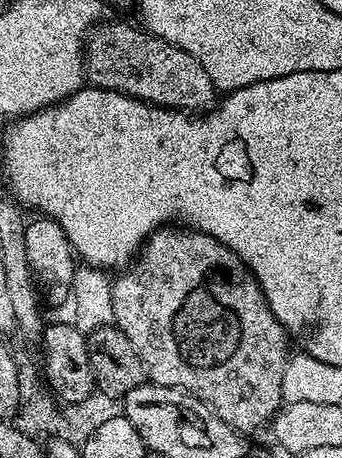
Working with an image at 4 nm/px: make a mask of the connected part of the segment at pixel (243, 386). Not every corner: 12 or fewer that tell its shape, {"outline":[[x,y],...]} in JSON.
{"outline":[[154,231],[110,280],[146,378],[266,428],[287,330],[224,243]]}

